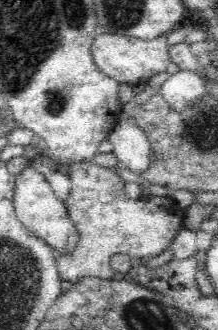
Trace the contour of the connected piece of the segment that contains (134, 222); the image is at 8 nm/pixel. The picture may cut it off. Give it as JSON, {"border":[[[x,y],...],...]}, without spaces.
{"border":[[[79,161],[72,164],[67,169],[71,189],[69,197],[65,199],[65,205],[69,217],[73,220],[79,239],[73,251],[61,253],[56,258],[57,269],[62,281],[70,281],[76,284],[81,278],[101,278],[113,280],[116,271],[112,268],[111,257],[115,254],[129,255],[133,259],[142,257],[157,257],[169,248],[173,238],[183,229],[184,209],[175,204],[173,198],[169,196],[155,196],[149,201],[135,200],[127,196],[124,181],[115,172],[101,166],[97,166],[93,161]]]}

